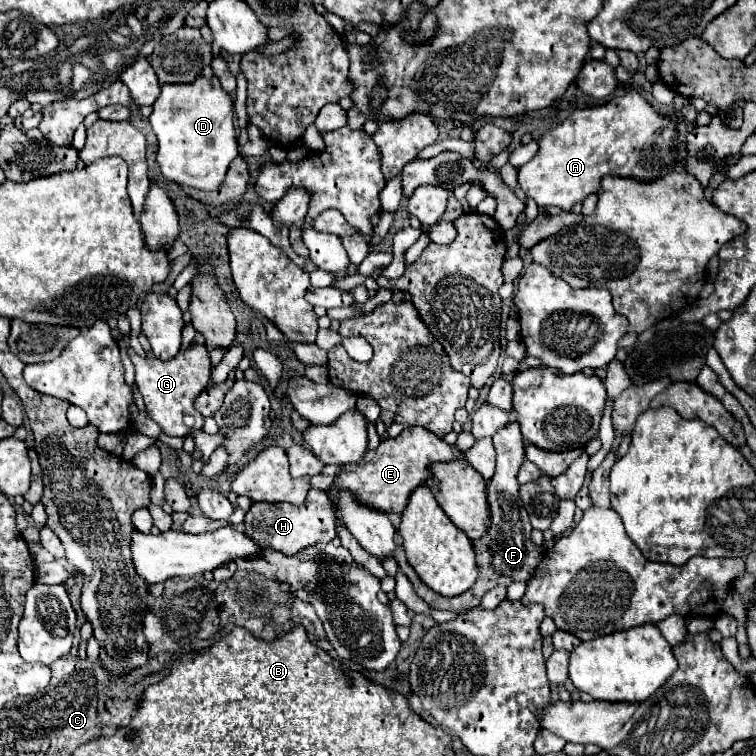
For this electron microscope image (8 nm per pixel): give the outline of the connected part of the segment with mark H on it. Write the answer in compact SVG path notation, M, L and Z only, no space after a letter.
M310 488L304 506L292 506L286 502L282 504L258 502L258 504L252 504L252 508L246 512L244 534L252 536L252 540L256 540L258 544L268 544L270 548L276 548L284 554L296 554L312 544L318 544L318 542L326 544L336 538L334 506L328 494L318 488Z

